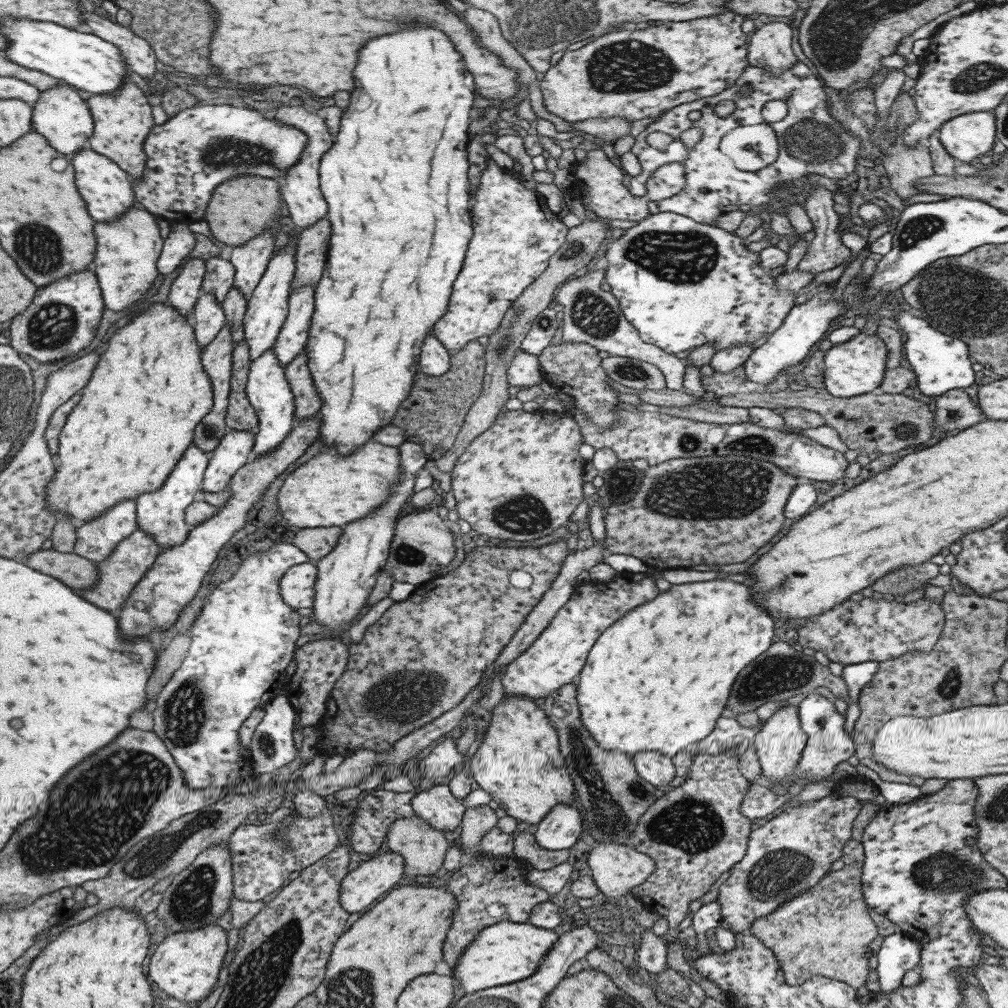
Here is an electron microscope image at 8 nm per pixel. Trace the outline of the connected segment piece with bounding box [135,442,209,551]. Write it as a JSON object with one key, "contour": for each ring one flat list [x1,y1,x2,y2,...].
{"contour":[[191,442,175,463,173,470,167,474,161,488,137,496,135,508,138,528,151,536,151,540,159,546,160,551,171,548,171,546,179,546,187,538,187,532,191,526,185,523,183,514,185,514,185,508,197,497,208,460,209,454,201,452]]}

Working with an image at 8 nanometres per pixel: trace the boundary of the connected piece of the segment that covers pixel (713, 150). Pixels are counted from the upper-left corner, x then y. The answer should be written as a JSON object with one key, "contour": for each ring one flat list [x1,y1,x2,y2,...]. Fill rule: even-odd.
{"contour":[[797,61,789,70,785,70,775,79,769,72,749,65,743,68,743,72,739,74,739,79,735,80,735,83,718,95,670,108,634,137,630,152,637,158,641,171,638,175,631,176,627,188,631,196,643,196,645,180,659,166,677,162,685,168,685,185,677,194,669,198,647,201,648,214,674,212,685,215,695,222,711,225,725,212,739,210,741,204,759,206,759,204,768,203,775,190,787,186,789,182,797,182,797,180,803,182,803,176,807,174,820,174,831,180,843,180,849,172,853,172,859,148,859,138,854,138,850,132,840,126,835,117,829,115,822,86,806,65],[741,86,747,86,751,93,741,97,737,93],[720,100,732,100,735,106,734,111,724,118,717,117,713,112,714,106],[769,100,782,100,787,105,787,116,781,122,771,122,770,125,778,142,778,156,770,165,755,172,737,170,719,152,719,140,737,126,763,123,761,109,763,104],[689,128,699,128,703,134,699,142,687,150,683,142,679,140,679,134],[652,132,667,134,673,140,663,150,657,150,648,146,645,141,645,136]]}

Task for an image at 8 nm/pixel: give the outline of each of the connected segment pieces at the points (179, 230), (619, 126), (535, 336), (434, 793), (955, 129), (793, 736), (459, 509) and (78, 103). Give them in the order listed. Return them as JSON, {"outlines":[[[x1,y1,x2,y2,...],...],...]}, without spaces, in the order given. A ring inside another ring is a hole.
{"outlines":[[[175,222,170,224,167,237,162,242,156,269,159,274,169,274,177,269,188,259,191,248,195,246,195,237,187,223]],[[623,117,581,120,581,122,573,122,570,125,575,131,600,137,609,143,621,138,621,136,629,135,631,130,631,121]],[[550,305,535,316,530,330,520,343,521,352,537,357,550,344,558,327,555,313]],[[435,784,423,791,417,790,410,805,420,820,443,834,451,834,459,826,466,810,445,784]],[[991,111,969,112,947,120,937,132,938,140,951,158,967,164,989,152,995,139]],[[783,706,766,719,761,728,755,732,750,744,757,754,757,762,761,766,761,776,765,778,765,788,771,789,773,784,779,784,781,780,787,780,789,774,797,768,797,762,801,758,801,750,805,748,807,733,801,730,799,718,797,718,797,708,795,706]],[[542,408,532,412,525,412,522,409,499,412,499,414,495,416,495,420,491,422,491,426,489,426,485,432,481,432,479,436,475,436,475,438,469,442,469,446,457,456,456,464,449,473,449,483,451,483,451,493,453,493,453,498,455,499,455,509,458,518,465,520,465,524,469,524,470,529,474,530,477,535,485,534,485,536,489,538,513,540,513,542,522,543,525,542,525,540,535,540,535,538,547,536,547,534,551,534,551,532,559,528,559,526,565,526,569,516,571,516,571,513,575,510,575,506,585,497,581,491,581,485,584,483,582,476,586,462,579,454,579,445,581,445,581,443,582,436,580,434,579,425,575,422,575,419,562,413,562,411]],[[64,83,39,92,39,98,31,110,31,124,32,131,43,136,51,148,68,156,86,147,87,138,93,133,93,119,86,101,78,96,73,87]]]}

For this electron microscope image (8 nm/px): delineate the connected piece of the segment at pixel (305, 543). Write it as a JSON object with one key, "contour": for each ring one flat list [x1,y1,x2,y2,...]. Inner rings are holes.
{"contour":[[341,527,303,528,296,530,291,544,304,552,312,562,316,562,331,552,341,532]]}

